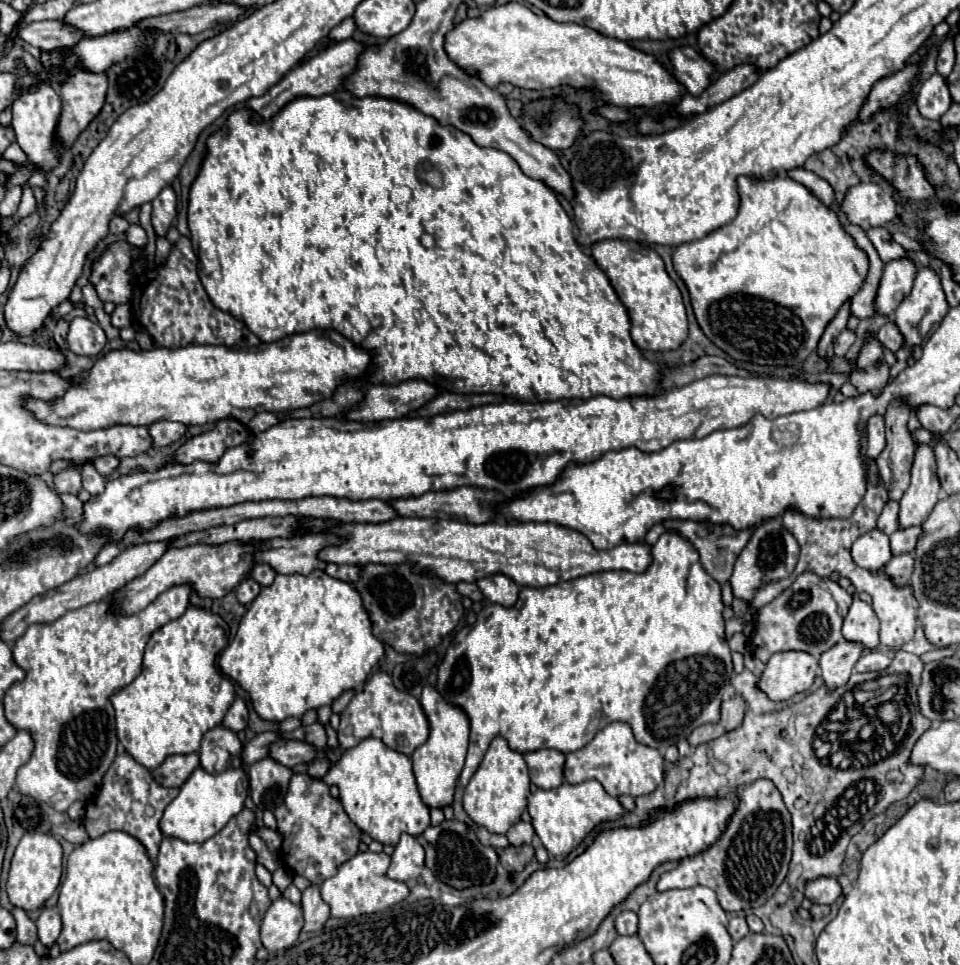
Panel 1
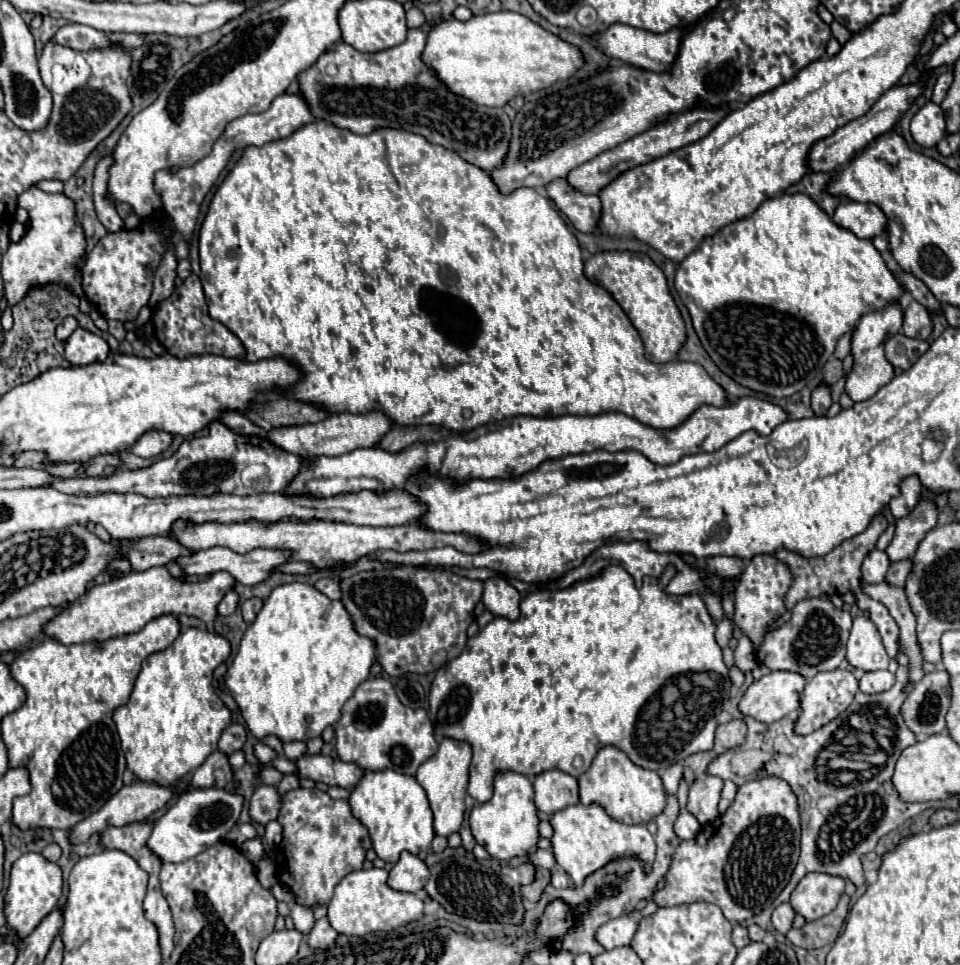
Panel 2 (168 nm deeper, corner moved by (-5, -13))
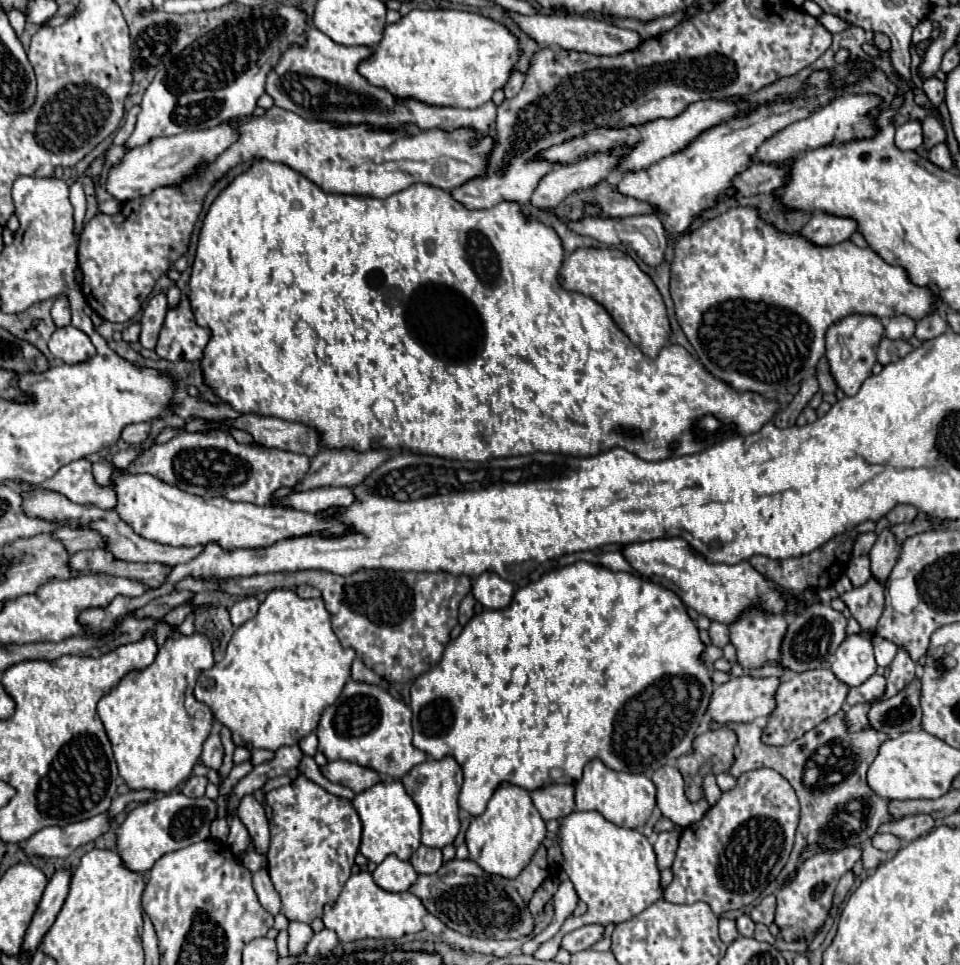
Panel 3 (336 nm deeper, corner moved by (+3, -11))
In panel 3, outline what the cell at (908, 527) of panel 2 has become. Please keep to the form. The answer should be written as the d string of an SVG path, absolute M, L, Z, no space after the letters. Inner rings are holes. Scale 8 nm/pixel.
M885 529L873 549L869 551L869 559L871 559L871 573L873 577L879 581L879 583L885 583L885 579L889 577L893 565L897 563L897 557L899 557L899 551L901 551L901 545L895 541L893 533L889 529Z

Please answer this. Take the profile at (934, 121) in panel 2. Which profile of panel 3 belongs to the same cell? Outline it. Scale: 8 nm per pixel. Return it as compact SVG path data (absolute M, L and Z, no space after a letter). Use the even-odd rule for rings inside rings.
M915 119L899 125L895 131L895 145L901 151L917 151L917 149L921 149L921 141L923 141L921 123Z

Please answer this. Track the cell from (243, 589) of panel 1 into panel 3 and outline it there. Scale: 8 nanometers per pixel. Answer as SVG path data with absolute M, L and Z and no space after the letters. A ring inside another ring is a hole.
M245 597L241 601L237 601L233 607L231 607L231 621L235 627L243 625L247 619L251 619L259 609L259 601L255 597Z

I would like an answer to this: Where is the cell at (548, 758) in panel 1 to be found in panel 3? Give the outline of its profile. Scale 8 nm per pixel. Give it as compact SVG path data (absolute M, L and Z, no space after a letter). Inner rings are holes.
M547 785L543 789L531 791L531 799L545 821L563 819L575 811L573 785Z

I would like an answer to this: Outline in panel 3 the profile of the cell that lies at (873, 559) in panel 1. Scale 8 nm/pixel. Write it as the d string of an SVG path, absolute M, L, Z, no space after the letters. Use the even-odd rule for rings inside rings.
M861 555L857 559L851 559L847 567L847 577L853 587L861 587L871 579L871 569L869 569L869 557Z

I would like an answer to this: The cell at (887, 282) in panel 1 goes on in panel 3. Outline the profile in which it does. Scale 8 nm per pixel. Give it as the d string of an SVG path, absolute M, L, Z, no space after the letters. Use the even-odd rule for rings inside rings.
M849 315L849 317L833 323L827 329L827 333L825 333L825 359L829 363L829 371L831 371L837 387L845 395L857 393L857 389L861 387L861 381L865 381L865 377L871 375L871 369L877 363L875 351L877 351L877 345L881 341L883 333L885 333L885 329L883 329L881 321L877 317L871 317L871 315ZM837 337L843 337L845 345L851 351L851 357L847 361L841 359L841 345L837 343Z

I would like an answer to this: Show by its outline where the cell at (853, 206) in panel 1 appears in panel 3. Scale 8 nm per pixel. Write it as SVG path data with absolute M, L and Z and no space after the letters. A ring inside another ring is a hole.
M815 213L801 229L801 235L819 247L837 245L849 239L849 235L857 229L855 221L847 217L833 217L825 213Z

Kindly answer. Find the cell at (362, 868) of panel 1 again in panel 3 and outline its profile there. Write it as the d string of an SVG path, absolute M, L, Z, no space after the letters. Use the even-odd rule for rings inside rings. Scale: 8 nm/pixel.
M369 871L351 875L349 881L343 885L343 891L335 905L325 907L323 923L327 929L333 929L339 941L359 941L359 939L399 939L407 933L423 931L423 917L427 909L423 907L421 899L413 893L389 893L375 885Z

